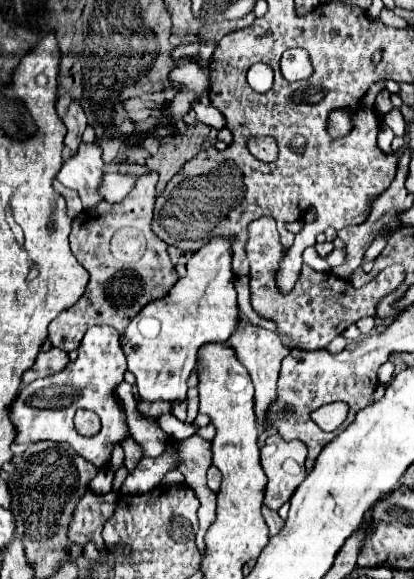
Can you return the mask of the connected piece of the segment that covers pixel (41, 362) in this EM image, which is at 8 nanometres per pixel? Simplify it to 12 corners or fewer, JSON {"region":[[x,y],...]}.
{"region":[[61,349],[39,353],[25,371],[21,387],[65,369],[69,355]]}

